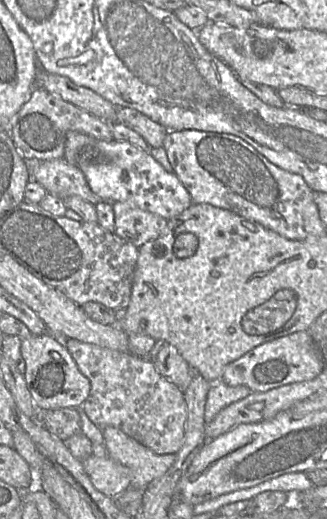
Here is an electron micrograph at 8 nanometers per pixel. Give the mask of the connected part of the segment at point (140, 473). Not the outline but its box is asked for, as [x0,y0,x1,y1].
[101,426,176,490]

